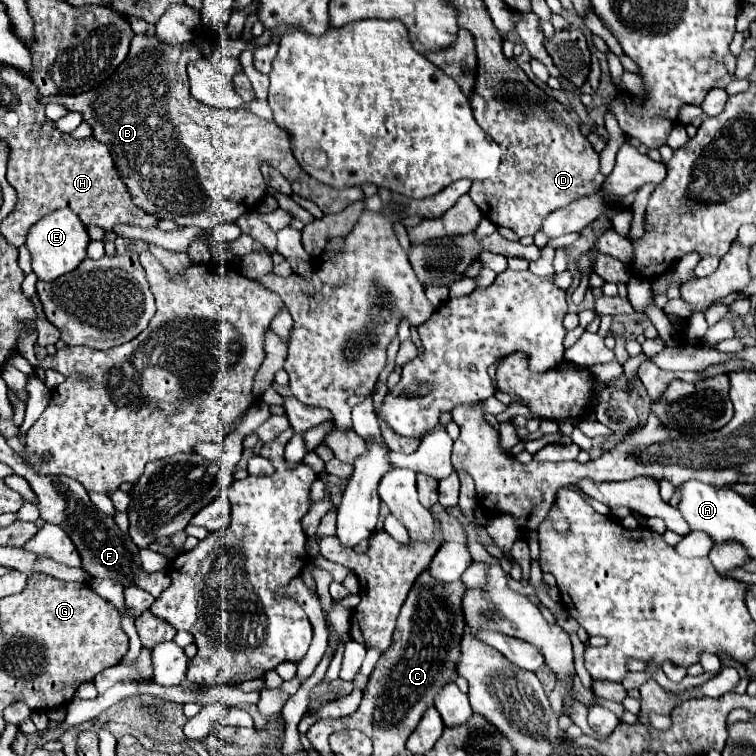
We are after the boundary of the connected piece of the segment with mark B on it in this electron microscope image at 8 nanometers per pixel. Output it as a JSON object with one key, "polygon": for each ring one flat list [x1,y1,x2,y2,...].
{"polygon":[[136,35,130,43,128,57,98,89,80,95,40,95,40,103,58,103,68,111,82,113,84,121,92,127,92,137,108,145,114,165,122,181,126,183,134,205,158,219,172,219,176,225,216,229,220,223,236,221,240,215,254,211,258,201,264,197,264,179,260,173,262,163,278,169,290,181,296,195,314,201,326,215,340,213,350,203,364,197,360,187,336,191,324,183,318,183,306,171,302,171,292,155,290,135,274,121,260,119,246,111,214,109,210,105,198,103,190,95,188,77,184,75,186,63,194,59,202,59,202,53,192,43,182,43,180,47,164,47,164,43,156,43,154,37]]}

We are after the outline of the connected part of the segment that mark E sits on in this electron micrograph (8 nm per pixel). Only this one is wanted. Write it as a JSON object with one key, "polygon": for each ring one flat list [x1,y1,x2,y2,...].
{"polygon":[[56,209,48,215,44,215,26,237,26,247,32,255,32,271,40,281,54,281,60,275,66,275,74,271,84,259,86,259,86,247,90,243,90,237,86,233,86,227,74,215,70,209]]}

